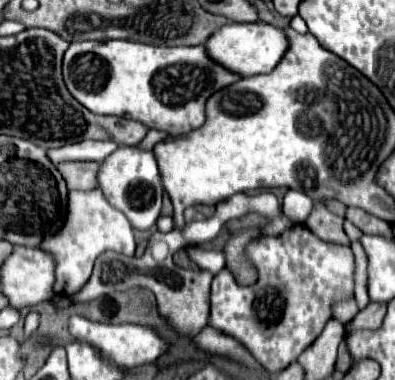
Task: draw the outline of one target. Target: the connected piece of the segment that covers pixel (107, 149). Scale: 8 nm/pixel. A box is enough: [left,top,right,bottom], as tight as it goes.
[48,141,118,163]

